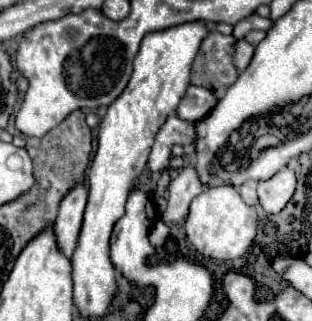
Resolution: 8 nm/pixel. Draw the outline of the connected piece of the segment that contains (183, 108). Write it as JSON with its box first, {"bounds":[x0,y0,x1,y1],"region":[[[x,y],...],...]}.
{"bounds":[176,86,216,122],"region":[[[188,86],[184,98],[178,104],[176,116],[182,118],[182,120],[186,120],[186,122],[198,122],[214,106],[216,106],[216,96],[210,90],[198,88],[198,86]]]}

